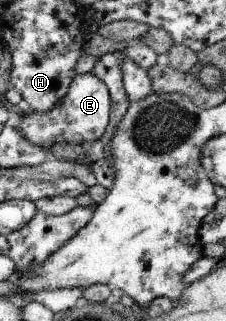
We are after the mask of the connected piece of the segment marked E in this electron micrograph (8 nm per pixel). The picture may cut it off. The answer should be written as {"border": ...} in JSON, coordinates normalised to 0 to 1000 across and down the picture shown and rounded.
{"border":[[[358,227],[336,234],[301,296],[243,340],[217,340],[208,352],[142,349],[93,361],[84,414],[111,421],[128,445],[146,439],[146,452],[199,470],[221,470],[261,439],[381,458],[465,414],[465,402],[491,389],[491,355],[491,296],[478,290],[478,268],[420,227]]]}

